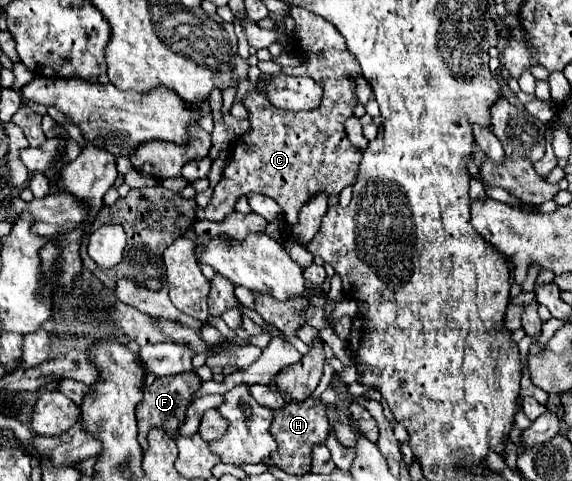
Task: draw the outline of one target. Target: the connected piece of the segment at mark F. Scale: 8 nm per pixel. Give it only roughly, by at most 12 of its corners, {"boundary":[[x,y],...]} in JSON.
{"boundary":[[200,377],[156,379],[136,407],[138,441],[160,425],[172,437]]}

